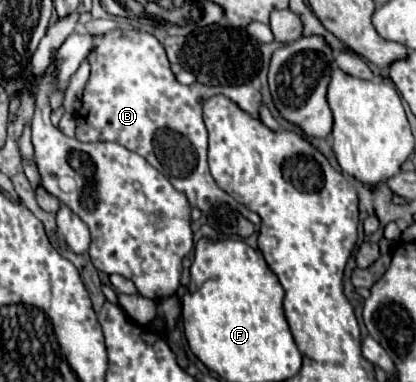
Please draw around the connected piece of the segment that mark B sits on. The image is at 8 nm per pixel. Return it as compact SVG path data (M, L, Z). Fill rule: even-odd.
M111 30L95 38L95 48L89 54L91 76L83 90L81 108L75 116L77 138L81 142L119 142L143 156L153 168L157 168L177 190L185 192L191 206L209 210L217 202L225 202L237 208L257 228L261 218L235 202L227 192L217 188L205 162L207 130L201 118L201 102L215 94L221 94L239 104L247 114L259 118L261 92L253 86L183 86L177 82L169 68L169 60L163 44L147 32L139 30Z

